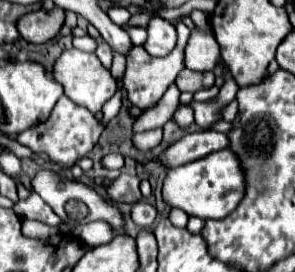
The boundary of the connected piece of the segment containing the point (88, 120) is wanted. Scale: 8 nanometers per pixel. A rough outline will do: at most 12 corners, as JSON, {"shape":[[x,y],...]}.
{"shape":[[120,89],[96,121],[60,97],[48,121],[17,141],[62,169],[92,151],[122,106]]}

